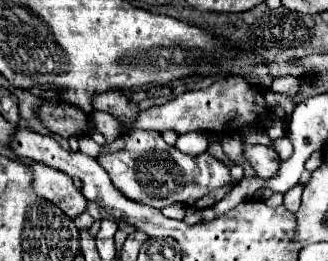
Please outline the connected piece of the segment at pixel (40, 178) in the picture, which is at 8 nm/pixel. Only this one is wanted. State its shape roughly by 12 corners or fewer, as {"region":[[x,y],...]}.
{"region":[[31,162],[33,190],[75,218],[87,206],[71,176]]}

